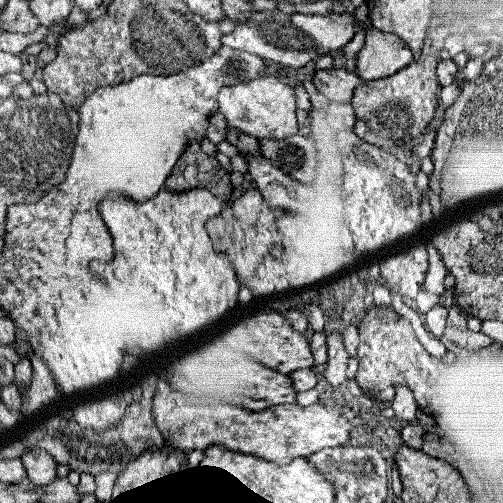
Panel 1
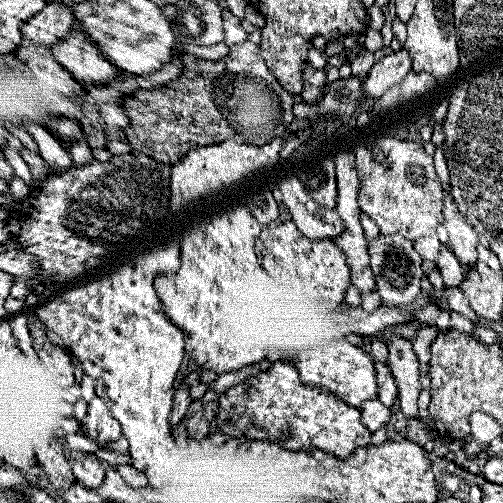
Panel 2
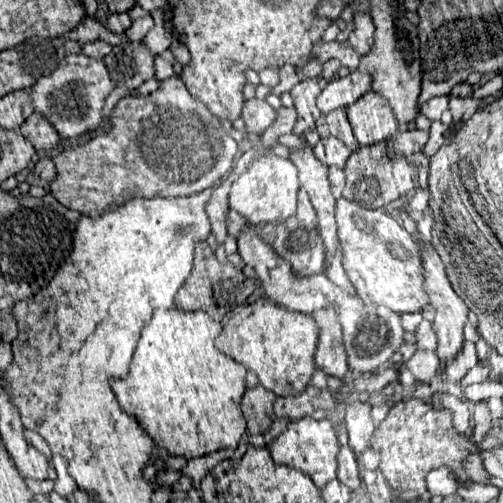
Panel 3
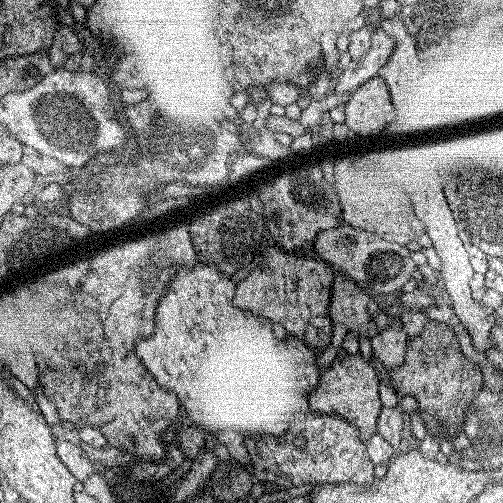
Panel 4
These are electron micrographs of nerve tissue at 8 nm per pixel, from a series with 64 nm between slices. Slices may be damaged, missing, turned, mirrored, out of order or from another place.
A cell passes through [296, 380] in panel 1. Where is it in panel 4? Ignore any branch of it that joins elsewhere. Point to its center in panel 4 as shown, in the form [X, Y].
[378, 450]

